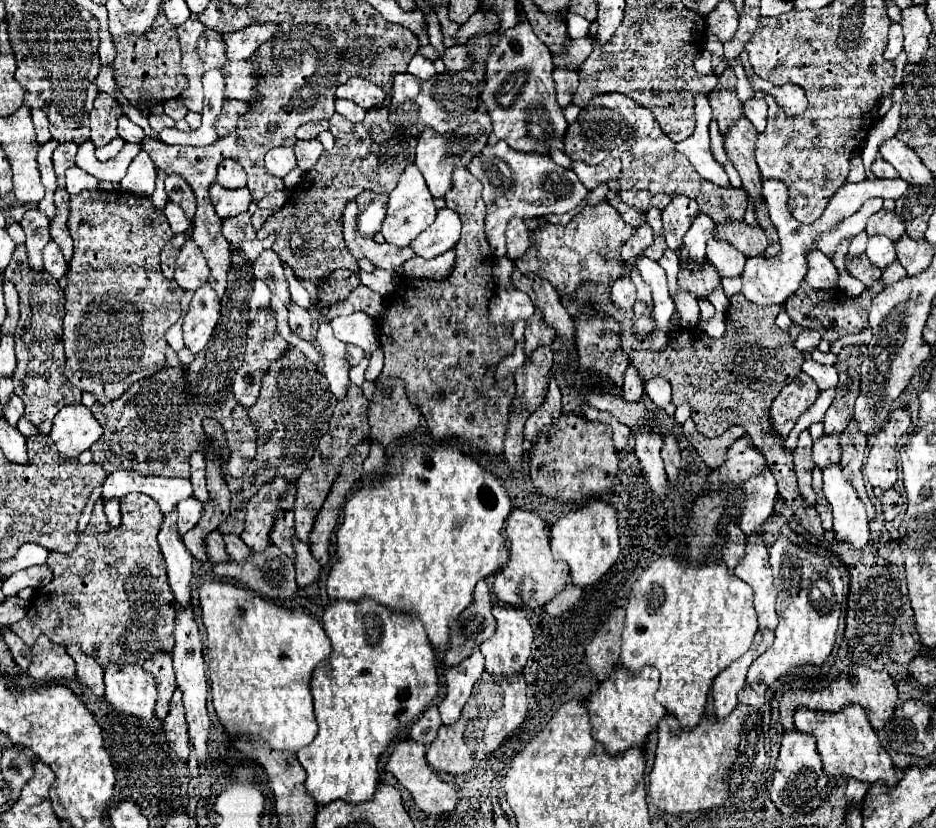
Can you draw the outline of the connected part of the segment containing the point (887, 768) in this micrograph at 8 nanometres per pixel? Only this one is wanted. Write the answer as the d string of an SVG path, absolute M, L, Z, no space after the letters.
M848 705L840 713L824 713L824 711L812 711L800 707L794 713L794 723L798 731L816 737L818 753L822 755L824 773L828 777L854 777L866 783L882 781L888 789L892 789L898 783L894 763L886 753L886 749L882 747L878 735L874 733L866 717L866 711L860 705Z

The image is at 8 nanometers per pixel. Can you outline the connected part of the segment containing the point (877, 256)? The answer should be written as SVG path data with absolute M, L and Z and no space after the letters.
M876 235L868 239L868 249L866 255L870 259L872 265L886 269L888 265L892 265L896 261L896 249L894 249L894 241L884 237L884 235Z

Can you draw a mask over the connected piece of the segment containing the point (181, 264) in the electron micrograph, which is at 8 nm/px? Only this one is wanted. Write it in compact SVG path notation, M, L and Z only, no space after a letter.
M188 237L184 247L178 253L174 279L182 289L196 291L208 281L208 277L210 277L210 269L206 265L206 259L202 257L202 251L198 249L198 245L192 243L192 237Z

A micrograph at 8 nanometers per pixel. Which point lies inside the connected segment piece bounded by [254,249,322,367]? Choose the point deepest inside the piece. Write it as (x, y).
(268, 266)

